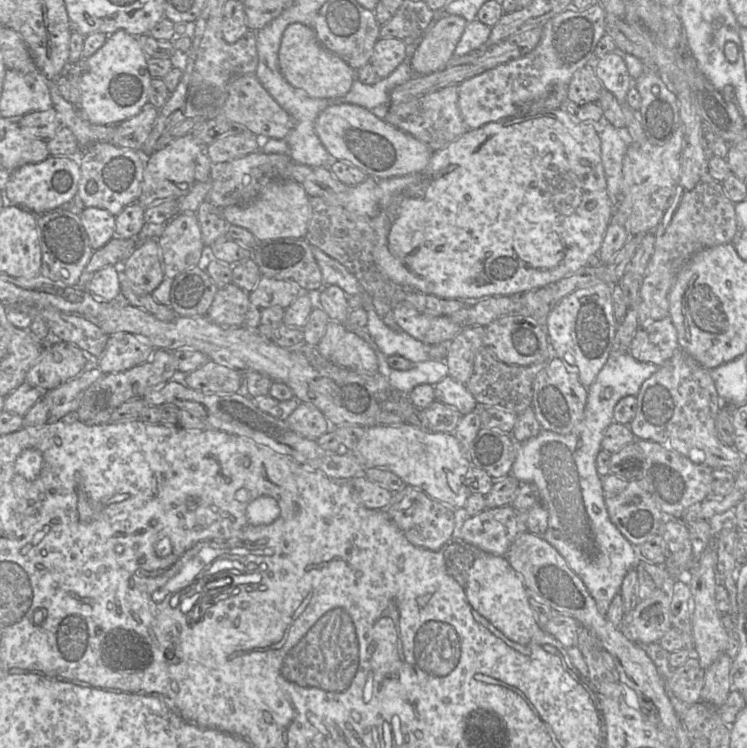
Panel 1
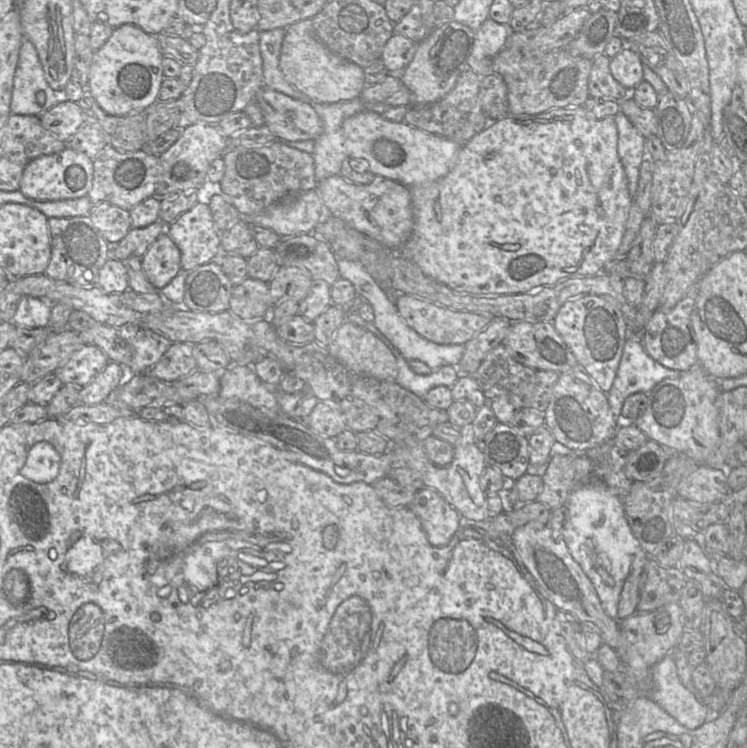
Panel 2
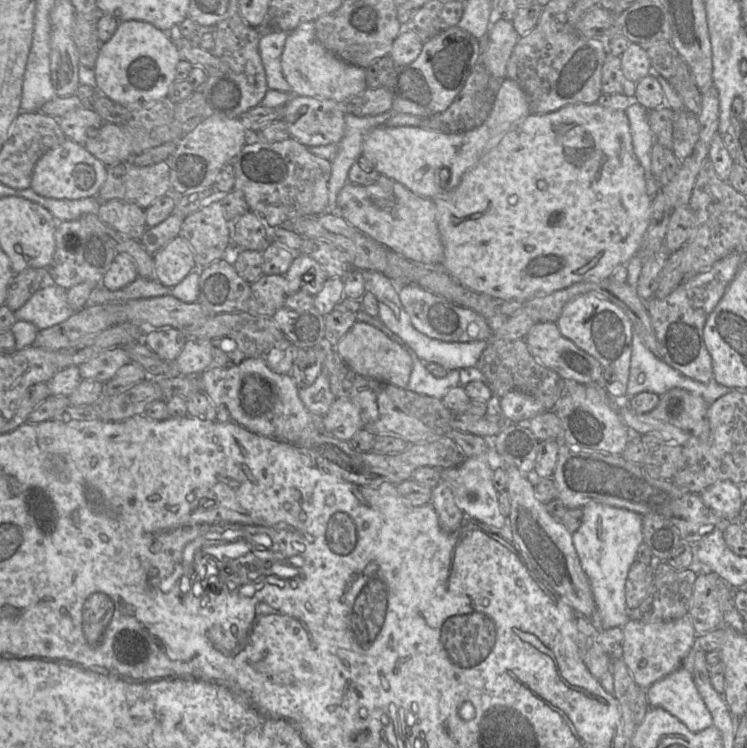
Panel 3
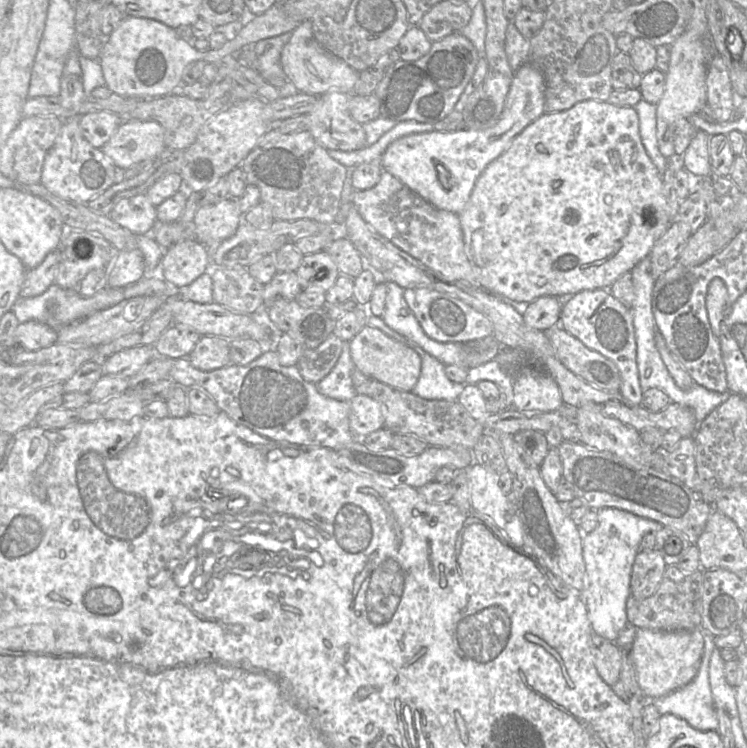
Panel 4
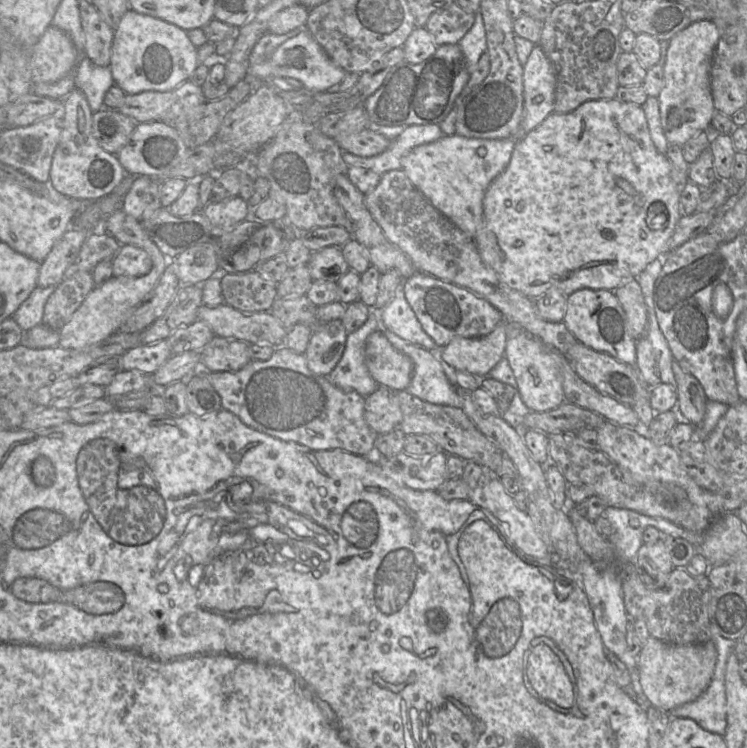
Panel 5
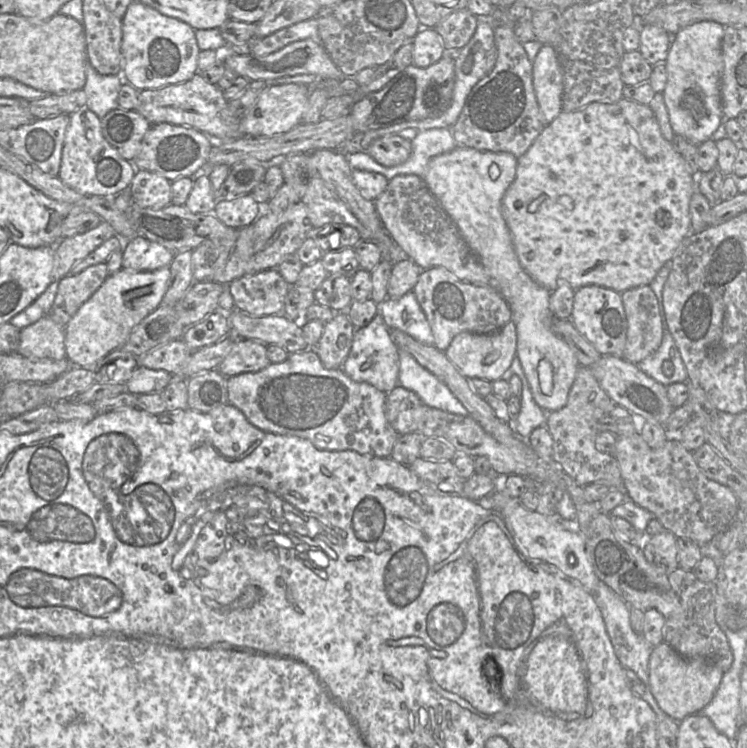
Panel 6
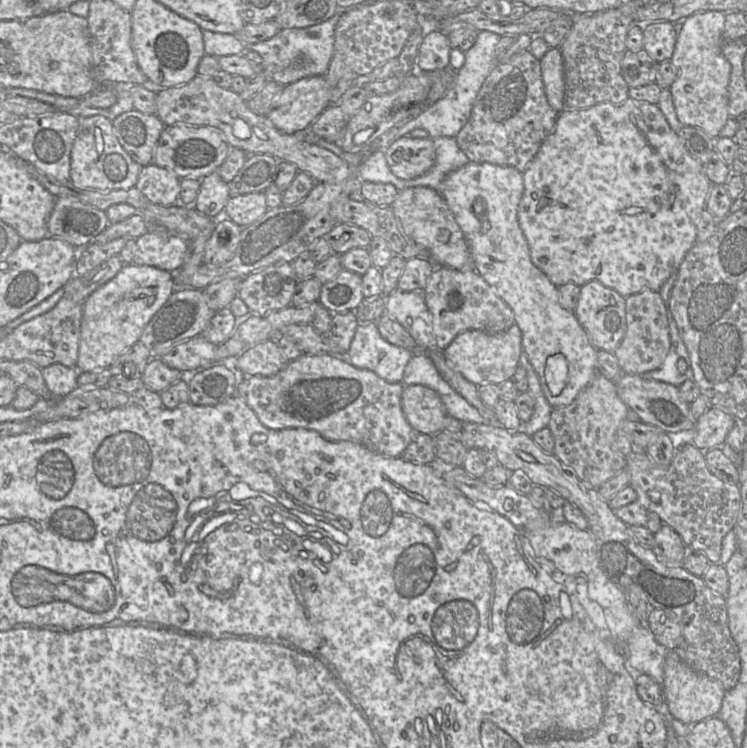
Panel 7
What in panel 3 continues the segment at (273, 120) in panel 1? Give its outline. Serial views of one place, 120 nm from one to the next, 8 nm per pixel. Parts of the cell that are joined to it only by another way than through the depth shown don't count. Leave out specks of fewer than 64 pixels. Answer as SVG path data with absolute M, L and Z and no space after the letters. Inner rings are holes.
M293 94L284 106L283 119L288 124L290 138L294 138L307 147L337 144L342 139L346 114L343 103L332 99Z

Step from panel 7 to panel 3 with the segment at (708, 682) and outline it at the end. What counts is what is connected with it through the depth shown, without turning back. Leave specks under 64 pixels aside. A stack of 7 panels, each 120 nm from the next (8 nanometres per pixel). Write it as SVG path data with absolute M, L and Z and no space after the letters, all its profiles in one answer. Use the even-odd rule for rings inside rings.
M688 614L668 621L638 621L629 619L623 626L623 642L620 653L612 654L621 657L626 663L634 681L643 689L647 689L654 682L677 670L683 659L692 649L697 633Z

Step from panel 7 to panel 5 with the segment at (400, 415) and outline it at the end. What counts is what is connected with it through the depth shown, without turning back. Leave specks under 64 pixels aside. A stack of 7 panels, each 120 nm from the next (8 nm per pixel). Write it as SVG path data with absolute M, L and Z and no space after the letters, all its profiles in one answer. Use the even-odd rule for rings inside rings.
M279 346L275 348L275 351L270 359L266 361L252 360L242 369L235 372L209 372L204 370L198 370L192 375L201 374L211 383L214 389L217 391L221 398L222 408L230 411L234 415L240 418L240 420L247 426L256 429L260 432L273 436L275 438L284 441L293 441L299 444L308 446L314 450L333 450L342 449L350 453L366 456L375 452L374 442L378 436L365 420L365 397L357 393L356 391L347 391L335 386L326 376L318 375L312 372L307 365L304 354L296 353L293 350Z

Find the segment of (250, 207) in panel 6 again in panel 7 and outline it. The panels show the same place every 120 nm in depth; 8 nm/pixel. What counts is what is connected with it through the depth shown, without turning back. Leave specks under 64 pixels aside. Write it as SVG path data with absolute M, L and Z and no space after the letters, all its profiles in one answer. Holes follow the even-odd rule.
M264 192L230 197L222 217L227 217L241 227L246 227L261 218L268 210Z

